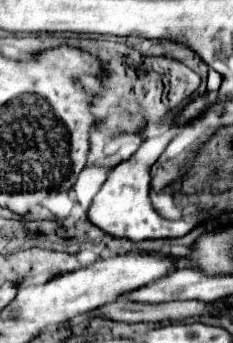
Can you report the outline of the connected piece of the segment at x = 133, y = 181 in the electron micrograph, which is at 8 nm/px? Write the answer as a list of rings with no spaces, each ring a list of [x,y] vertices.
[[[195,118],[191,122],[183,122],[183,124],[175,124],[171,128],[167,128],[163,134],[149,138],[141,144],[141,148],[127,160],[117,164],[109,176],[107,182],[101,186],[101,190],[97,192],[97,196],[93,198],[91,206],[89,206],[89,220],[99,226],[101,230],[105,230],[107,234],[115,236],[115,238],[129,238],[133,242],[141,242],[147,238],[179,238],[183,234],[187,234],[195,224],[189,224],[189,220],[167,220],[163,218],[149,200],[149,184],[151,184],[151,166],[159,160],[159,156],[165,152],[167,144],[181,134],[185,128],[195,126],[201,118]]]

